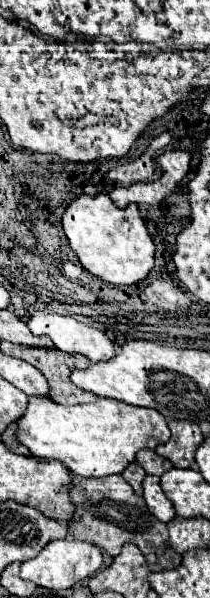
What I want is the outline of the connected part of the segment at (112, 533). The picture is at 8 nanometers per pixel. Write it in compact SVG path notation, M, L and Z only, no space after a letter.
M77 475L73 477L75 485L71 491L71 499L73 503L77 503L77 519L69 525L69 529L75 539L89 541L107 551L111 557L119 555L123 543L135 543L145 555L151 571L175 569L181 563L181 555L177 555L173 549L165 549L163 557L155 555L155 549L163 547L163 543L167 543L169 539L167 525L161 523L153 513L149 513L145 499L135 495L131 485L121 475L111 475L105 479L81 479Z

